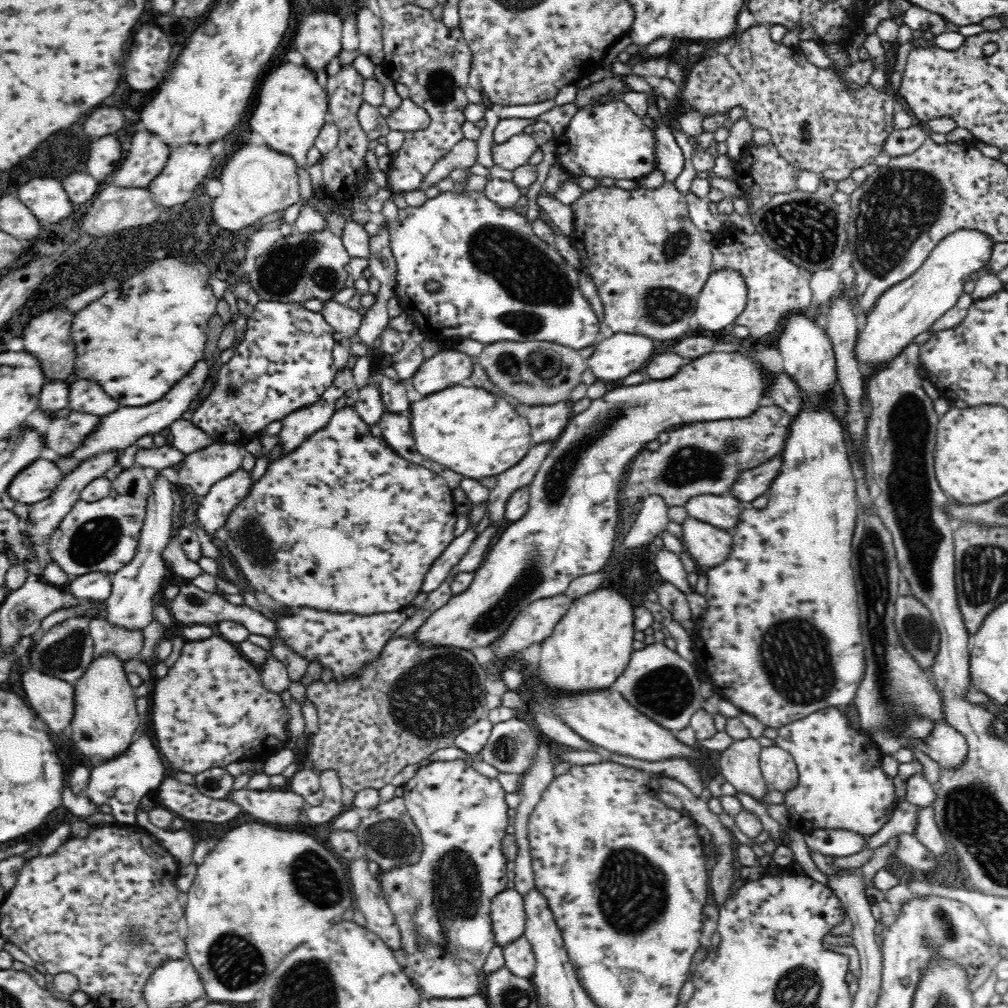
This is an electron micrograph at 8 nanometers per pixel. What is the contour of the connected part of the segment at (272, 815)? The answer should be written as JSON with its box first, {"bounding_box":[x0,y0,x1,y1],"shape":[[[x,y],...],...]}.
{"bounding_box":[226,788,307,822],"shape":[[[269,788],[267,791],[255,791],[252,789],[238,789],[230,791],[226,799],[236,803],[248,814],[257,819],[270,820],[270,822],[298,822],[300,809],[307,807],[305,797],[298,796],[294,792],[277,791]]]}

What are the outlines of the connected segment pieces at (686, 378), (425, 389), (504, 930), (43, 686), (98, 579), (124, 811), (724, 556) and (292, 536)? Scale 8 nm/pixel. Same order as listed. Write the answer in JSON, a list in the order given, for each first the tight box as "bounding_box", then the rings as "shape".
[{"bounding_box":[411,350,773,652],"shape":[[[735,350],[734,352],[710,352],[702,358],[696,358],[688,366],[684,366],[672,378],[661,379],[660,381],[648,380],[645,384],[639,386],[620,386],[606,393],[602,398],[591,400],[590,406],[583,410],[580,414],[574,415],[569,419],[568,424],[562,431],[562,434],[554,441],[552,450],[548,452],[546,460],[542,462],[542,466],[538,469],[534,476],[530,487],[530,502],[529,509],[526,514],[518,521],[514,521],[508,526],[500,537],[496,545],[491,548],[491,552],[487,554],[486,561],[482,562],[482,566],[477,568],[474,574],[474,579],[471,586],[466,592],[459,596],[453,596],[448,601],[448,604],[442,606],[439,610],[432,612],[426,622],[411,634],[411,639],[422,649],[462,649],[471,652],[478,647],[488,647],[500,637],[504,636],[504,632],[510,629],[512,622],[518,617],[518,614],[532,605],[534,601],[544,598],[551,598],[558,594],[564,594],[569,584],[576,578],[586,576],[586,574],[594,574],[602,571],[610,560],[610,554],[614,552],[614,540],[617,538],[616,524],[619,521],[618,511],[619,504],[617,501],[620,480],[622,474],[627,471],[631,460],[642,450],[645,449],[647,442],[657,438],[660,432],[669,431],[681,425],[692,424],[692,422],[708,422],[714,420],[726,420],[733,418],[746,418],[752,416],[761,405],[769,403],[768,392],[773,386],[773,377],[768,373],[768,369],[760,361],[758,356],[754,356],[752,350]]]},{"bounding_box":[414,348,475,397],"shape":[[[455,348],[439,351],[416,372],[414,387],[425,397],[455,385],[468,384],[475,363],[475,358]]]},{"bounding_box":[490,889,525,949],"shape":[[[506,889],[492,898],[490,916],[495,946],[504,949],[525,936],[524,900],[514,889]]]},{"bounding_box":[21,669,75,738],"shape":[[[31,669],[21,678],[28,704],[52,728],[50,732],[56,738],[66,736],[75,712],[73,683]]]},{"bounding_box":[69,572,113,600],"shape":[[[93,572],[72,578],[69,583],[70,594],[80,599],[107,600],[112,593],[113,584],[110,573]]]},{"bounding_box":[84,734,170,826],"shape":[[[141,734],[128,745],[126,750],[123,750],[123,753],[93,768],[84,795],[90,796],[88,799],[98,806],[101,804],[111,806],[111,815],[117,824],[136,826],[140,800],[157,789],[164,777],[170,773],[169,768],[162,762],[160,753],[156,745],[152,743],[152,738]]]},{"bounding_box":[681,516,734,568],"shape":[[[690,516],[684,520],[682,528],[685,544],[681,551],[685,551],[692,560],[706,568],[716,568],[728,560],[734,546],[731,533]]]},{"bounding_box":[219,405,458,617],"shape":[[[346,405],[329,418],[328,424],[306,438],[294,450],[284,452],[267,466],[265,473],[254,481],[249,493],[231,510],[227,521],[219,531],[230,561],[244,574],[243,583],[249,583],[256,592],[266,594],[291,610],[314,609],[320,612],[340,615],[368,617],[374,614],[397,612],[408,607],[422,592],[426,573],[430,566],[444,554],[454,540],[458,522],[457,506],[454,505],[453,487],[442,475],[427,466],[407,461],[398,455],[384,440],[370,432],[370,425],[364,422],[353,406]]]}]

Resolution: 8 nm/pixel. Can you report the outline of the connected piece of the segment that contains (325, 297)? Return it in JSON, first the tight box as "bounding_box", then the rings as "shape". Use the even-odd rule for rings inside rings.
{"bounding_box":[249,225,351,303],"shape":[[[326,225],[319,231],[301,232],[279,238],[265,250],[264,254],[256,256],[256,269],[250,275],[249,283],[254,285],[255,291],[262,300],[286,303],[303,303],[306,300],[330,301],[336,292],[342,290],[344,282],[348,280],[349,271],[347,269],[349,269],[350,260],[351,257],[345,251],[338,232]]]}

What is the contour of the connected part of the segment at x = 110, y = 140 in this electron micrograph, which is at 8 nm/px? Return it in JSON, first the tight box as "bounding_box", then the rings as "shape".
{"bounding_box":[88,136,124,180],"shape":[[[102,136],[98,142],[92,144],[90,160],[88,160],[88,174],[96,180],[106,180],[114,174],[124,160],[122,144],[116,136]]]}

